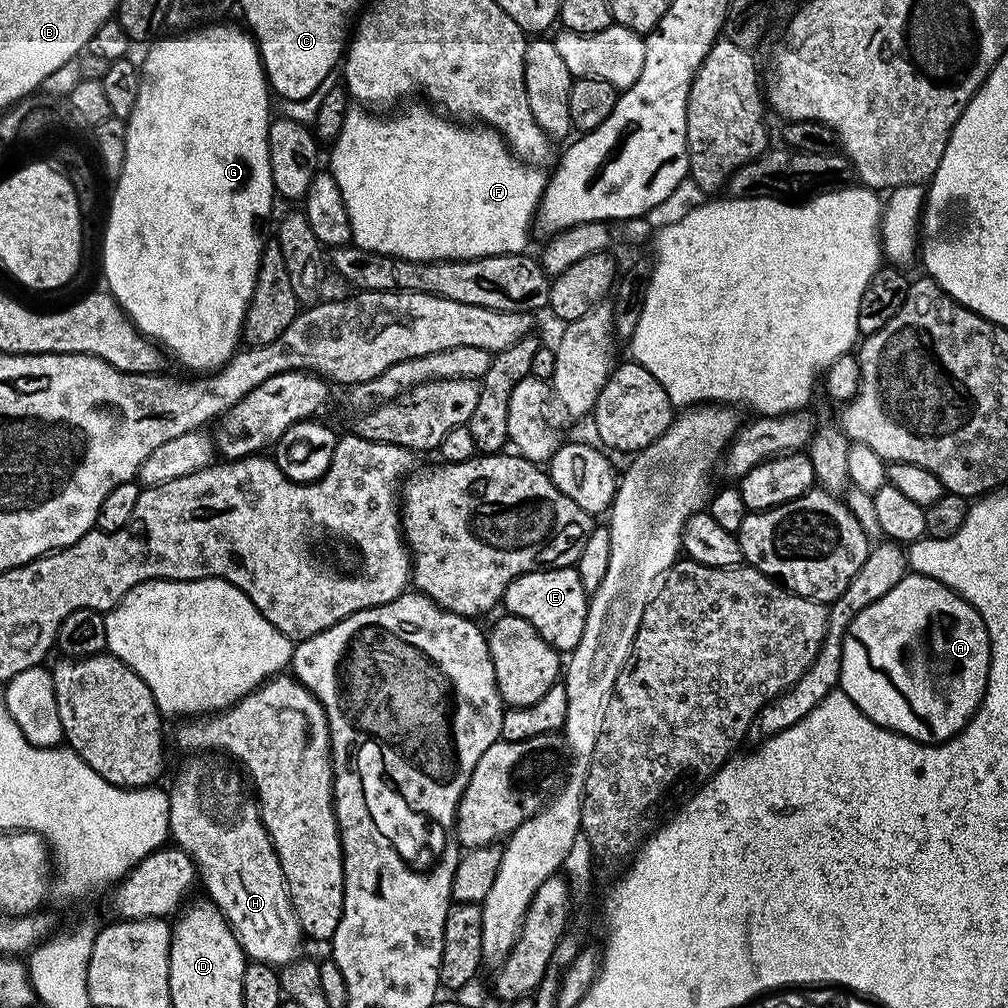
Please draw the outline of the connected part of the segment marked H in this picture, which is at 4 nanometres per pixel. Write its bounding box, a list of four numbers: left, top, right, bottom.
[167,754,302,964]

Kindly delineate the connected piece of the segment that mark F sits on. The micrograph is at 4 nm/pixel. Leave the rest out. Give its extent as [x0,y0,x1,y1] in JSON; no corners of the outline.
[330,104,545,261]

